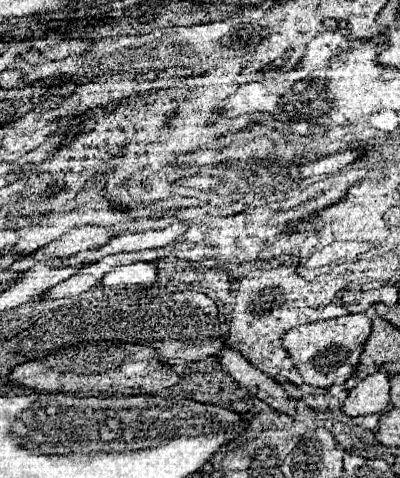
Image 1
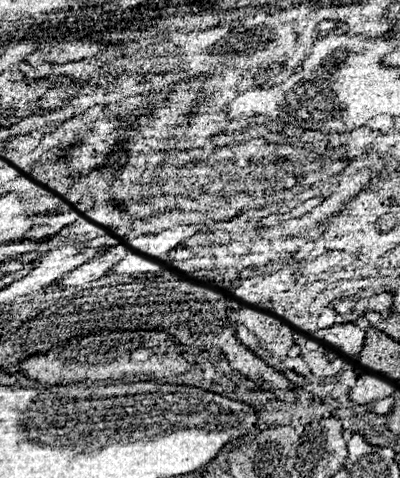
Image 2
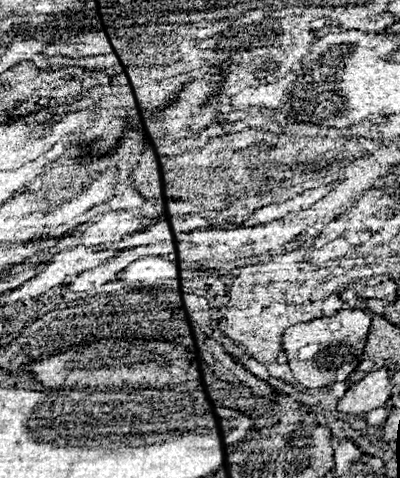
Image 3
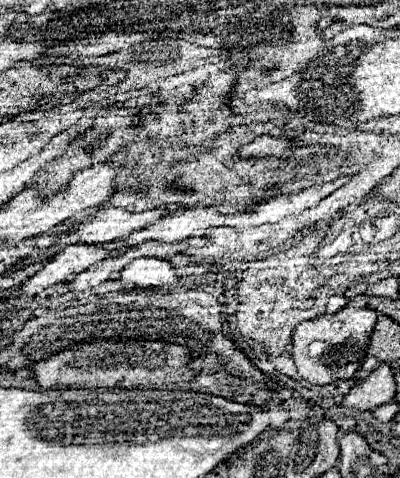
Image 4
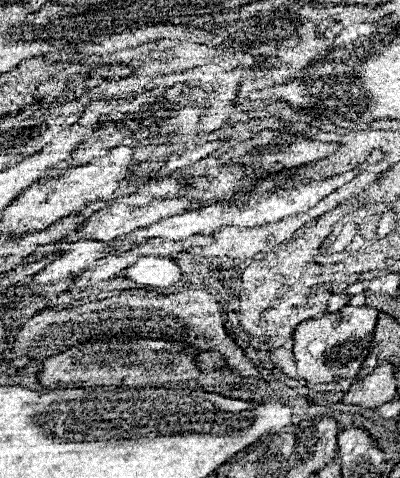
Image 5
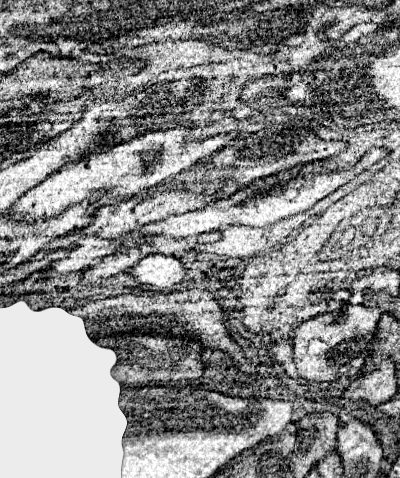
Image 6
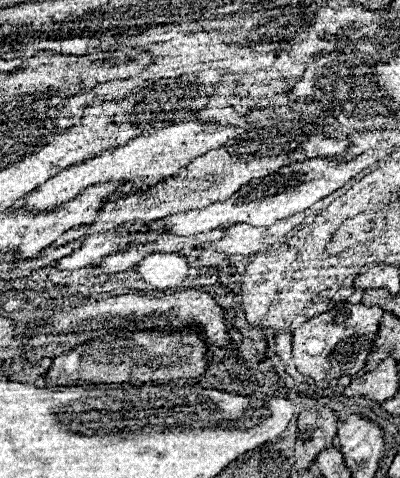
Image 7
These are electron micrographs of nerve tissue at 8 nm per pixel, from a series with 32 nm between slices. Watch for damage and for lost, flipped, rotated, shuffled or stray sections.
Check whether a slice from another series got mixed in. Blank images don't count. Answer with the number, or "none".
none

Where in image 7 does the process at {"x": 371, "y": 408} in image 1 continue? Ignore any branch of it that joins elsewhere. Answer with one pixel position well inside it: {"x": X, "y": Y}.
{"x": 382, "y": 385}

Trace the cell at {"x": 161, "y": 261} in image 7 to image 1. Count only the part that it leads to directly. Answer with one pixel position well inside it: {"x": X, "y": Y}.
{"x": 141, "y": 274}

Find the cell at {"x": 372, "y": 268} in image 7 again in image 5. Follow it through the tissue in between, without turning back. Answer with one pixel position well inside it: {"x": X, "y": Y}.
{"x": 390, "y": 284}

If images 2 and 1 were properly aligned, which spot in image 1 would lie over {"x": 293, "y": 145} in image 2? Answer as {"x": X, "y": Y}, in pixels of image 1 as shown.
{"x": 297, "y": 138}

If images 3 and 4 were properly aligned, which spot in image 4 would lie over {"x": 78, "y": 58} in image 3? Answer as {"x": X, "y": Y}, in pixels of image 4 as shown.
{"x": 71, "y": 60}

